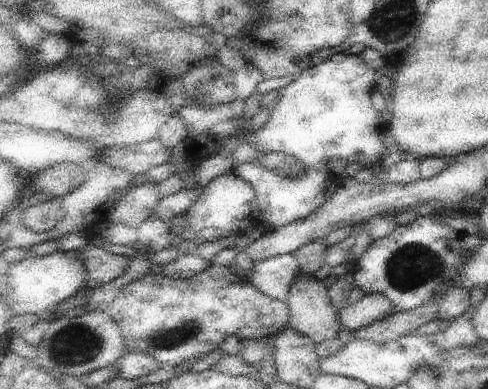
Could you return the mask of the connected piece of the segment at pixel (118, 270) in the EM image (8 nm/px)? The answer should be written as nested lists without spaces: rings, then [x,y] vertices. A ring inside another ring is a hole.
[[[87,244],[80,249],[80,256],[86,264],[90,289],[98,288],[116,280],[129,269],[130,259],[124,255],[108,252],[104,248]]]

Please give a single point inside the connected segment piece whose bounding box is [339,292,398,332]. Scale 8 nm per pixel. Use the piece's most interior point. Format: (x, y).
(372, 308)

